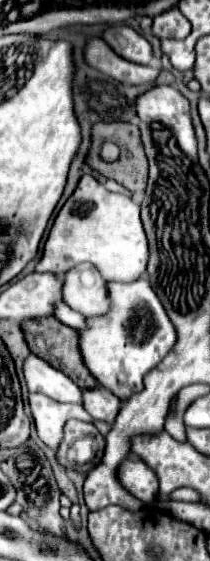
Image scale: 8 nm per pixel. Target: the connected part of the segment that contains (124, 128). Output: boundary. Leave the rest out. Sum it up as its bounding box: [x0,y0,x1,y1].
[87,122,149,194]

